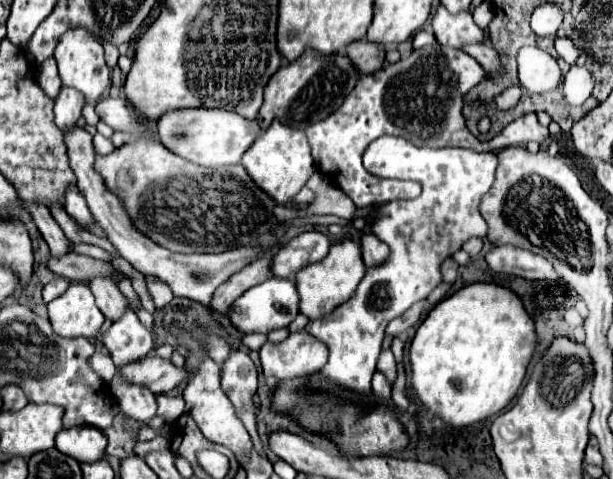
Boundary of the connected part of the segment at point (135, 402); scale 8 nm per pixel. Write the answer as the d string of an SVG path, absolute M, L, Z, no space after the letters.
M121 375L111 379L111 389L125 415L129 415L137 421L143 421L143 423L151 421L151 417L157 411L155 395L151 391L147 391L145 387L139 387L135 383L127 383L125 379L121 379Z

